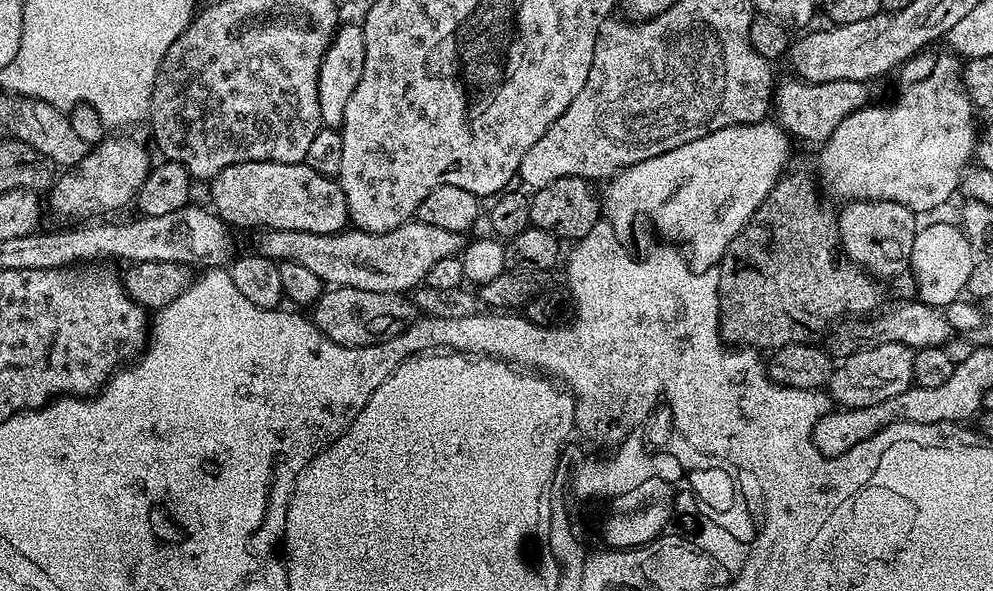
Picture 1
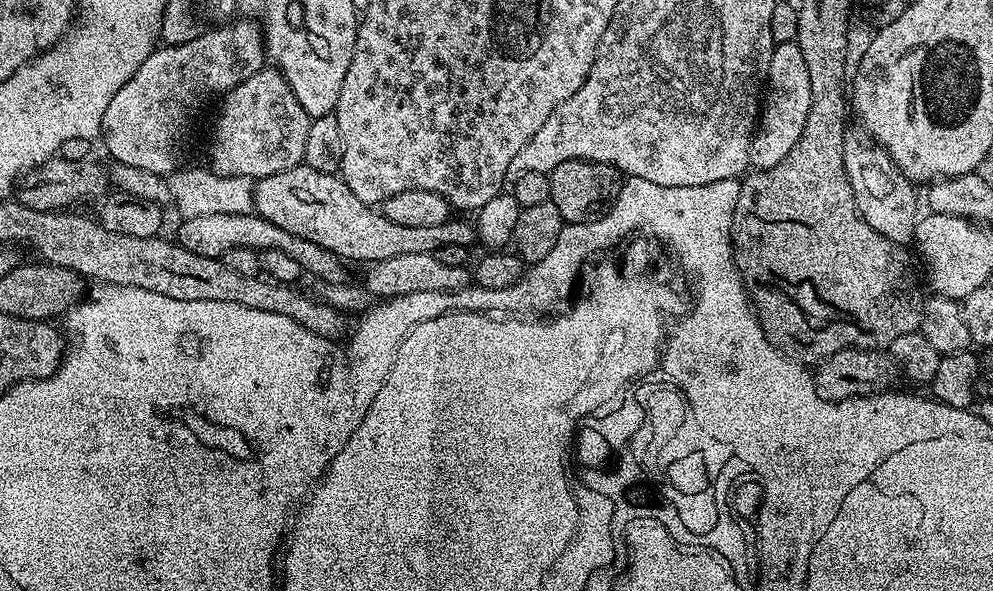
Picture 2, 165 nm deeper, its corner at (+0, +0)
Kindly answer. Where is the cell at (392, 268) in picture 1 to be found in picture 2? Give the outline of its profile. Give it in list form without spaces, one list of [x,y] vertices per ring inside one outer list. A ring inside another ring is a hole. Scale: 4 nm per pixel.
[[[253,211],[240,214],[199,215],[198,218],[181,219],[179,224],[178,243],[186,250],[190,250],[190,254],[203,254],[206,258],[219,260],[226,254],[226,250],[234,246],[249,248],[258,253],[266,250],[282,250],[282,254],[290,254],[290,258],[298,262],[301,273],[308,275],[309,272],[309,277],[330,283],[345,283],[345,265],[339,256],[318,246],[318,242],[298,238],[298,234],[290,234],[290,230],[282,230],[282,226],[274,226],[274,222],[266,222],[266,218],[256,215]]]

